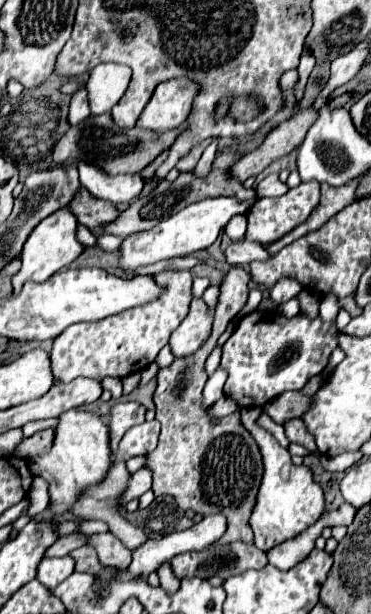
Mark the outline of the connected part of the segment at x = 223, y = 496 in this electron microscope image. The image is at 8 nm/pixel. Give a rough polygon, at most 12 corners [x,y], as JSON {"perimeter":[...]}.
{"perimeter":[[231,266],[199,352],[157,372],[155,496],[253,544],[263,456],[240,409],[207,418],[205,358],[247,304]]}

